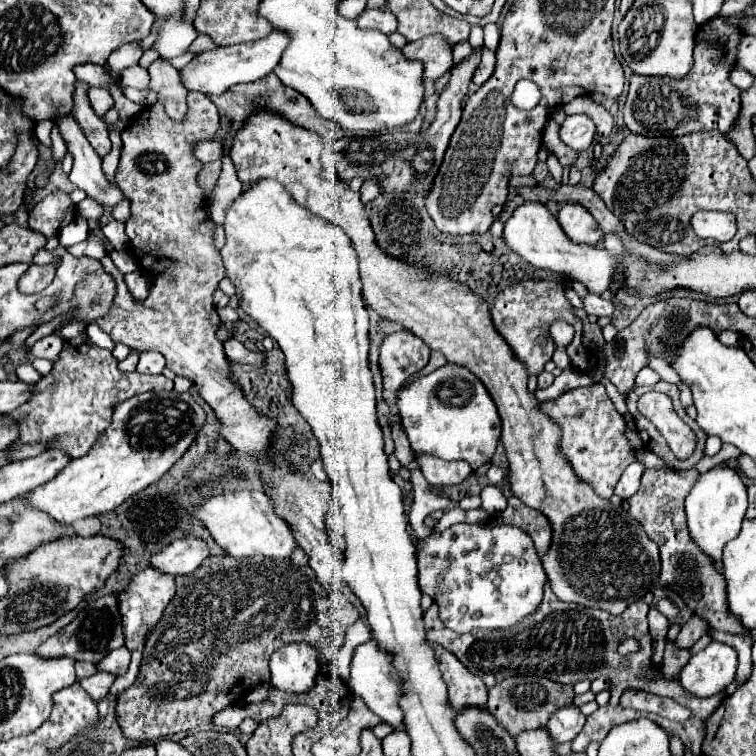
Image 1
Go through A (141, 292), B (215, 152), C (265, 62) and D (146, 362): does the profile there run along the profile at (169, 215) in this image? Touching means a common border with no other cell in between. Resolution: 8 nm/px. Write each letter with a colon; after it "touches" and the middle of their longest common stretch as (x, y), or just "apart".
A: touches (148, 288)
B: touches (196, 145)
C: touches (200, 92)
D: touches (156, 351)

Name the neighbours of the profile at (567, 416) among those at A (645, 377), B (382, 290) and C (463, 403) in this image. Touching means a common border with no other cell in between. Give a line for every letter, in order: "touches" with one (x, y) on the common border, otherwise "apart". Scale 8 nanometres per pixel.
A: apart
B: touches (565, 457)
C: apart

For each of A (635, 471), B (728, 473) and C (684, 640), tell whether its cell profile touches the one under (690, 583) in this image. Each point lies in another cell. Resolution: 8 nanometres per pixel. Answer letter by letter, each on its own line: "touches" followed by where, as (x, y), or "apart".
A: touches (639, 485)
B: touches (686, 522)
C: touches (704, 619)

